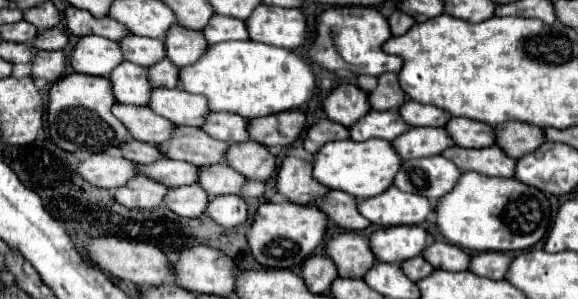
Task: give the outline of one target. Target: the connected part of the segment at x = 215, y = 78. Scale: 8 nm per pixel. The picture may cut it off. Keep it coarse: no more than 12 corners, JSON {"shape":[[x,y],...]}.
{"shape":[[209,45],[181,67],[209,111],[245,119],[297,109],[315,75],[289,49]]}

